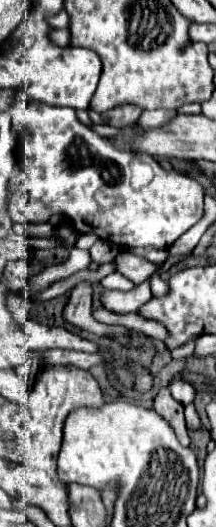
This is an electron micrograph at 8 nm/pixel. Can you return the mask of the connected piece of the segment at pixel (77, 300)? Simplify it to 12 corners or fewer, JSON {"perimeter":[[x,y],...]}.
{"perimeter":[[81,281],[71,289],[63,311],[65,321],[97,337],[109,327],[91,315],[93,283]]}

